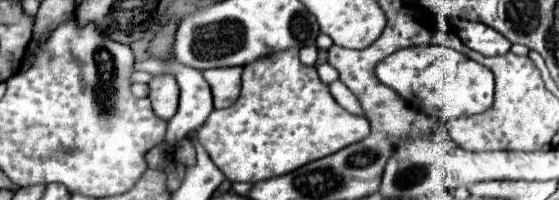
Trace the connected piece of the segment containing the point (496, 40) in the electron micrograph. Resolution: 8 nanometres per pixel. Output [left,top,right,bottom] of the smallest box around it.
[449,19,511,55]

